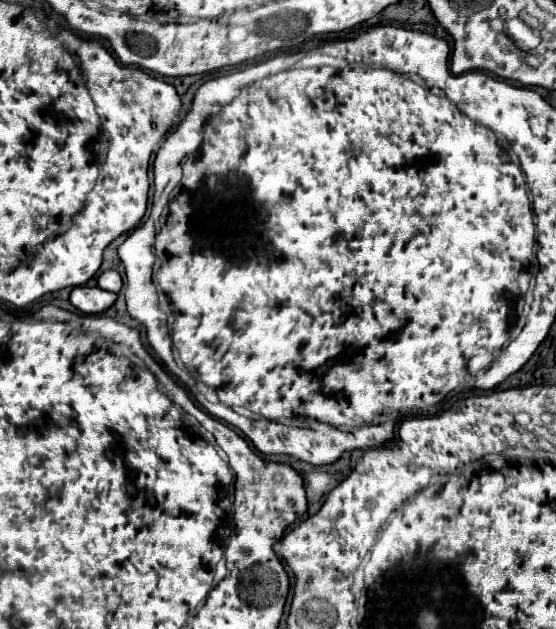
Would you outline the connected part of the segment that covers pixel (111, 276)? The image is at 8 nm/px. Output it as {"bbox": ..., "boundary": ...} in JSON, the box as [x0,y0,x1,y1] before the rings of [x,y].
{"bbox":[97,270,123,292],"boundary":[[[107,270],[107,272],[103,272],[103,274],[99,276],[97,286],[99,286],[101,290],[107,290],[107,292],[119,292],[121,286],[123,286],[123,282],[121,282],[121,276],[119,276],[117,270]]]}

